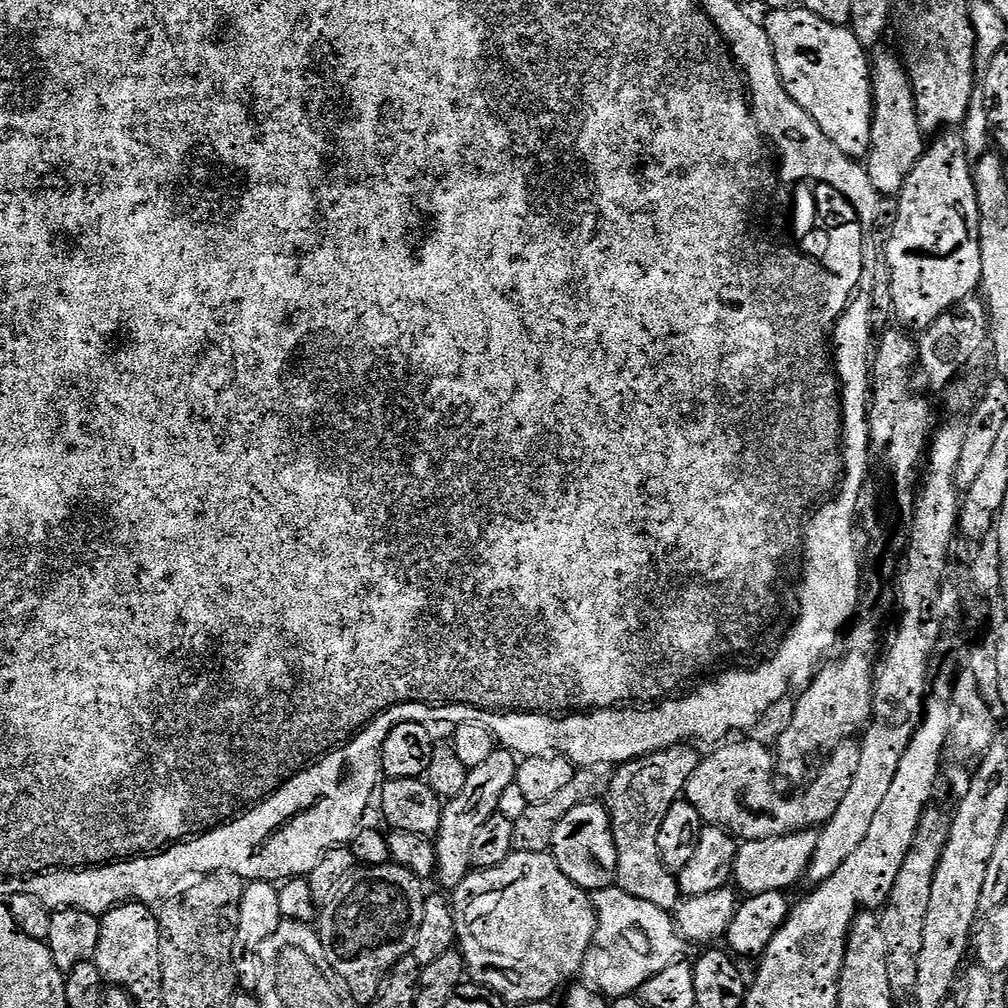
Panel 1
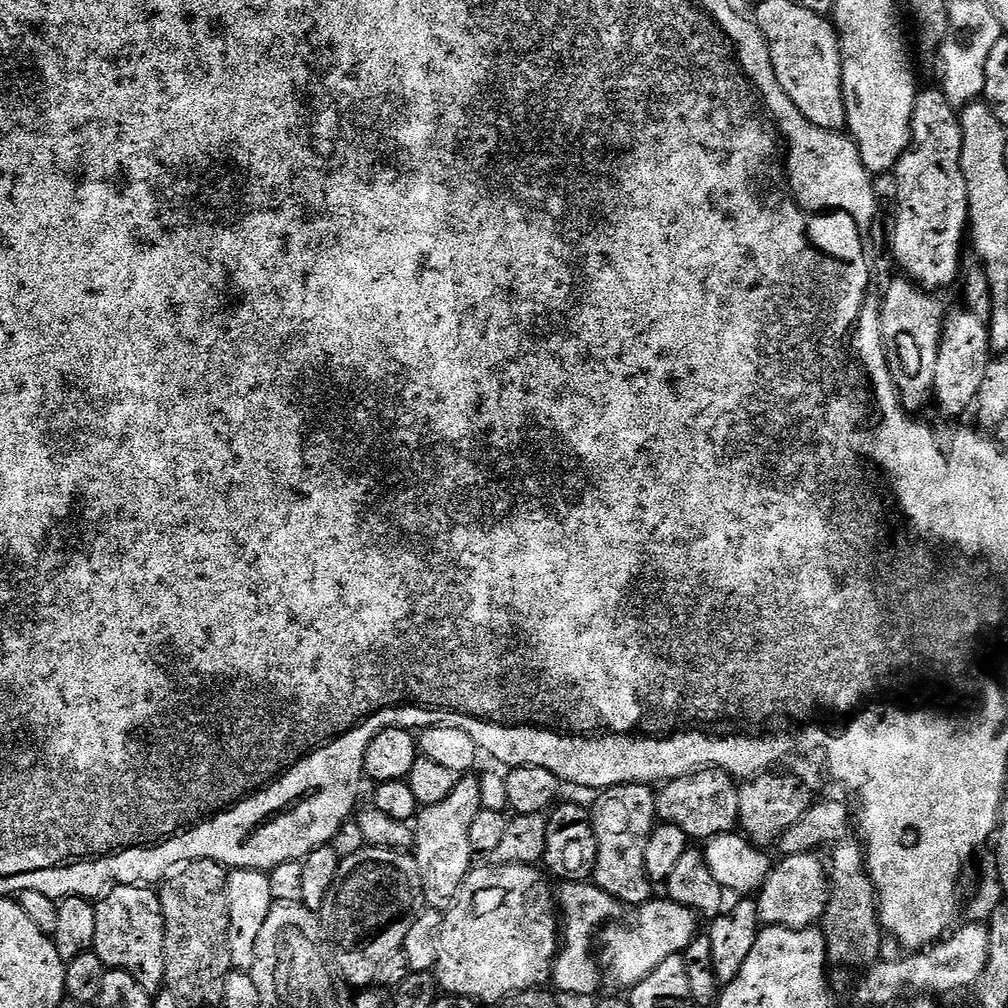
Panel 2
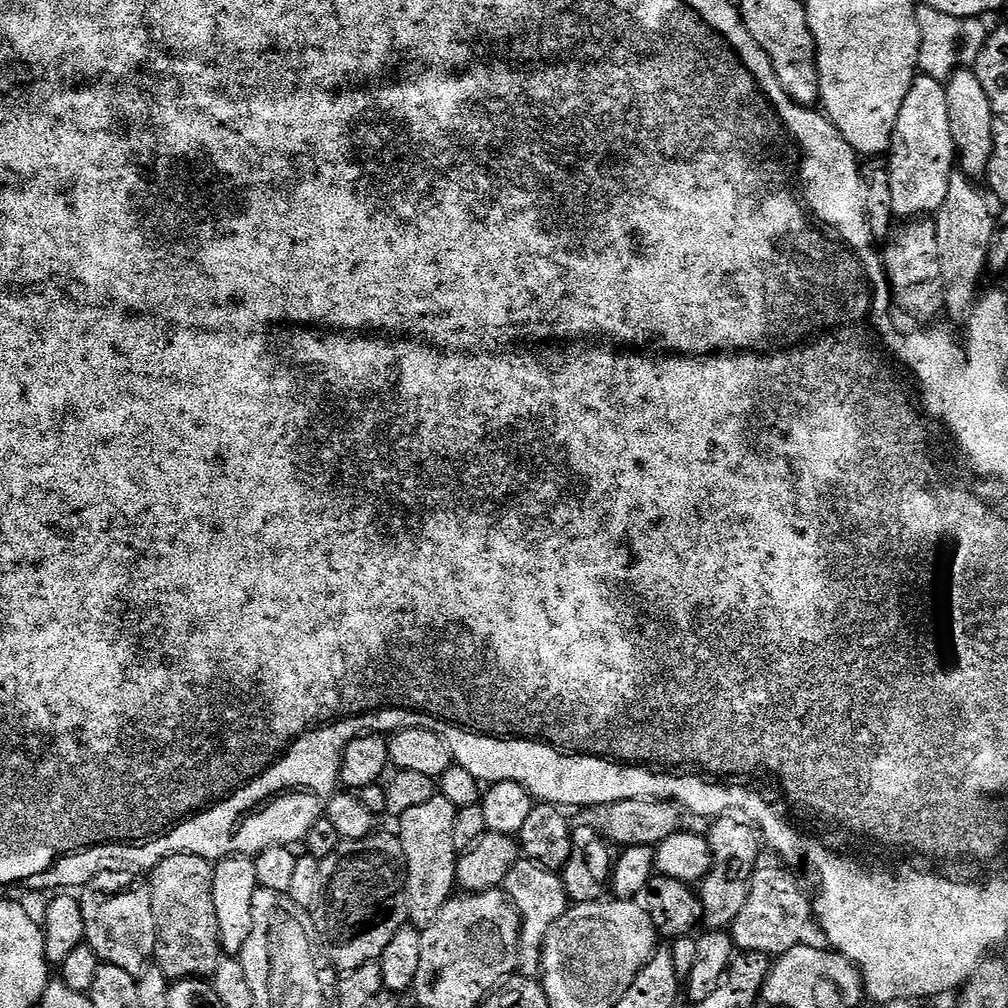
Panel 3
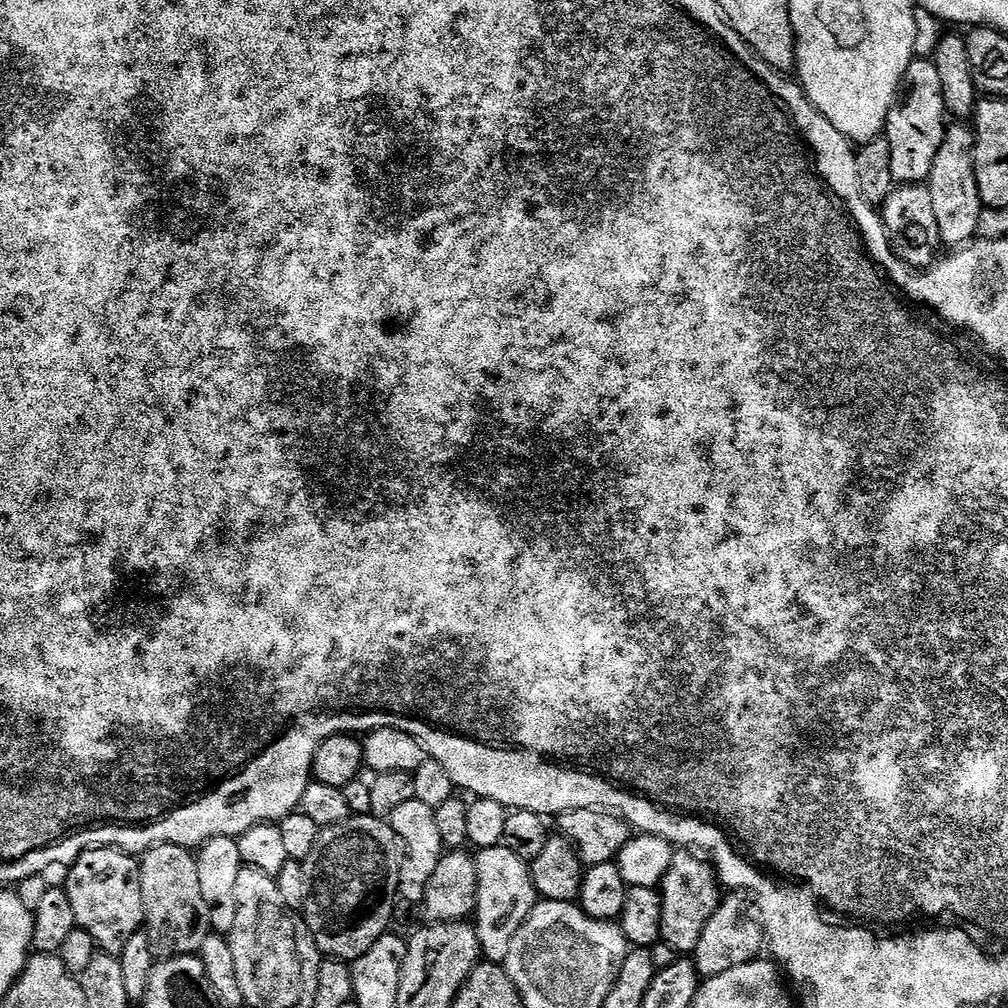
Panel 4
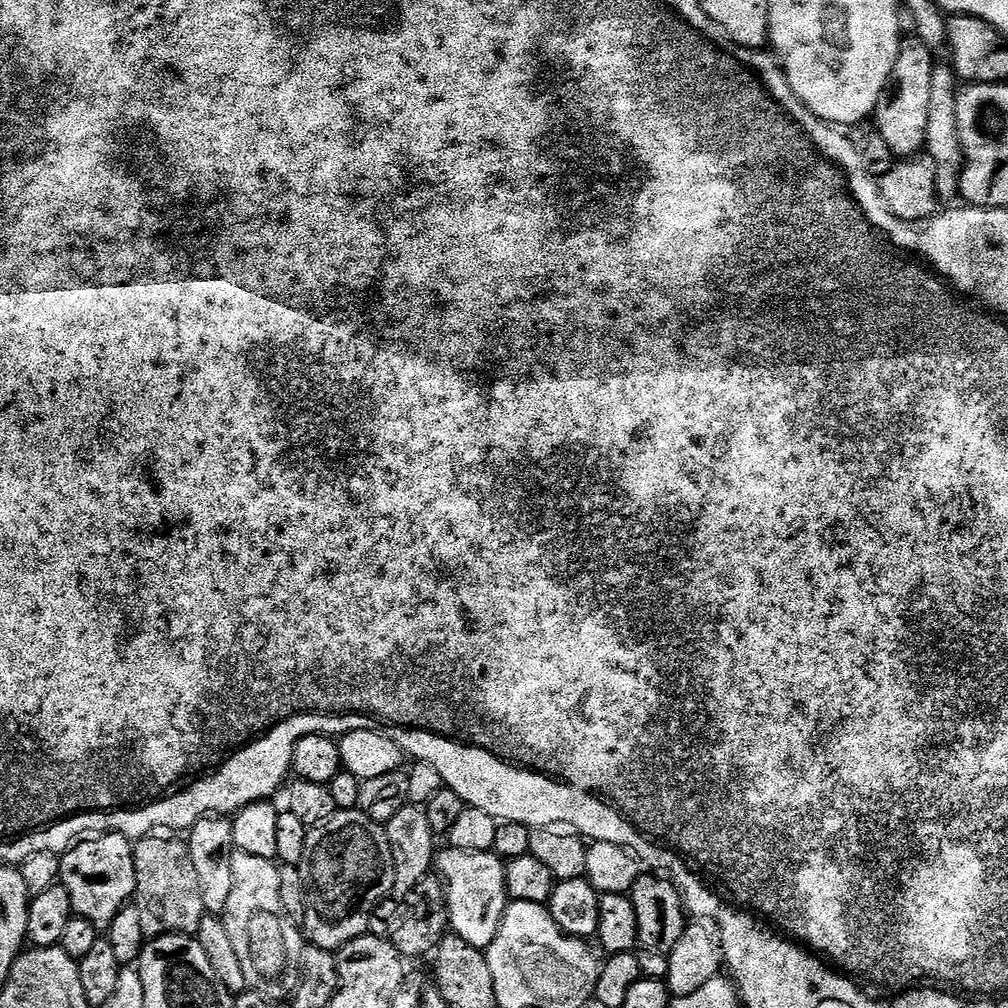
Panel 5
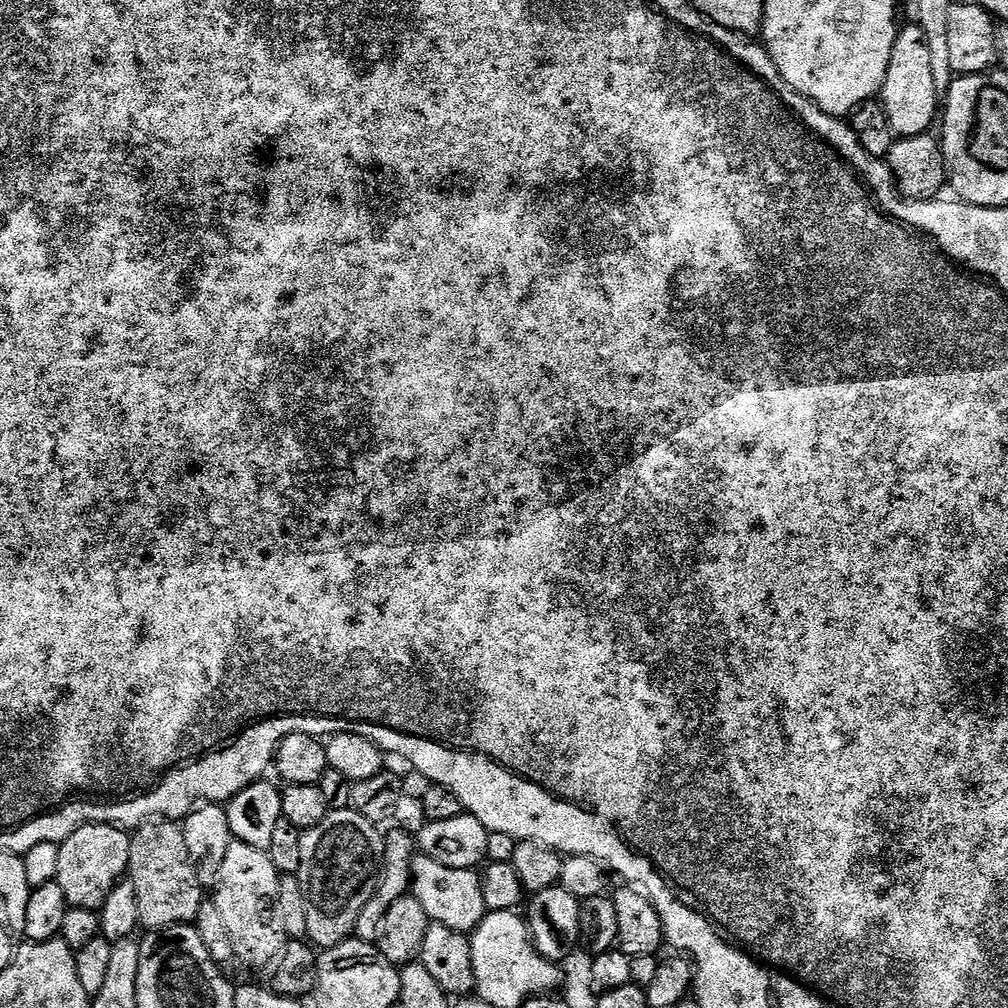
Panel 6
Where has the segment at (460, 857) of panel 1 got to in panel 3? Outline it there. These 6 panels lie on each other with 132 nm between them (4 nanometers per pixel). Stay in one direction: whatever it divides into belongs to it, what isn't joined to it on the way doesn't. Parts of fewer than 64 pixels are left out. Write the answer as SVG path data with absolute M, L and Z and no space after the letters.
M437 794L430 798L430 802L414 806L398 818L398 835L402 842L406 869L404 897L411 927L421 930L429 928L434 918L438 918L438 910L442 910L445 902L454 895L458 855L454 846L454 818L457 811L458 804L447 800L444 794Z

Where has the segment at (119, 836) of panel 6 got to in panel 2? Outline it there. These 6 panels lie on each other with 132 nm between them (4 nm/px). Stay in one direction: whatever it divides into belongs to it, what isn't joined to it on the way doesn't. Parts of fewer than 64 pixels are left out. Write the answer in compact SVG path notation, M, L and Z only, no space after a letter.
M118 884L109 887L95 901L94 942L92 951L102 958L105 969L117 972L128 972L147 992L156 994L165 985L164 966L164 915L157 889L139 884Z

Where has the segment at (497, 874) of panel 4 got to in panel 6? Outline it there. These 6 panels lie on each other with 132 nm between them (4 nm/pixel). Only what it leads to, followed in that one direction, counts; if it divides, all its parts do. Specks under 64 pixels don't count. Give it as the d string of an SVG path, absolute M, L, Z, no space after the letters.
M417 855L412 862L412 887L411 895L416 896L428 914L429 921L445 924L454 930L465 934L471 934L484 921L488 912L486 898L482 894L484 885L481 873L471 868L451 868L442 862L438 862L433 856Z

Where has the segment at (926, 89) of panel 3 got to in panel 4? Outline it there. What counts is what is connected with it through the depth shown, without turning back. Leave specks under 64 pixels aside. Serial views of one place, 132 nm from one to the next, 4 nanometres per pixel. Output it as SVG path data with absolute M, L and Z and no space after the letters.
M930 58L912 59L904 75L904 84L906 91L899 103L890 110L883 135L890 142L890 170L896 184L924 184L934 166L934 158L938 158L946 127L938 66Z

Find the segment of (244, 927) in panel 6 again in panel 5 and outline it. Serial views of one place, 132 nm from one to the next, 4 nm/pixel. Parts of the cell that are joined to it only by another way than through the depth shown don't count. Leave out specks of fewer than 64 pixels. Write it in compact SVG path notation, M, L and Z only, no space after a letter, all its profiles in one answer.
M233 851L232 874L234 884L230 889L230 912L240 912L240 916L248 914L248 946L252 946L254 960L252 968L242 968L246 974L246 982L251 991L267 1000L287 1001L300 983L300 963L306 947L306 937L301 925L296 924L282 908L254 908L256 904L282 904L280 885L280 868L276 860L257 858L254 854Z

